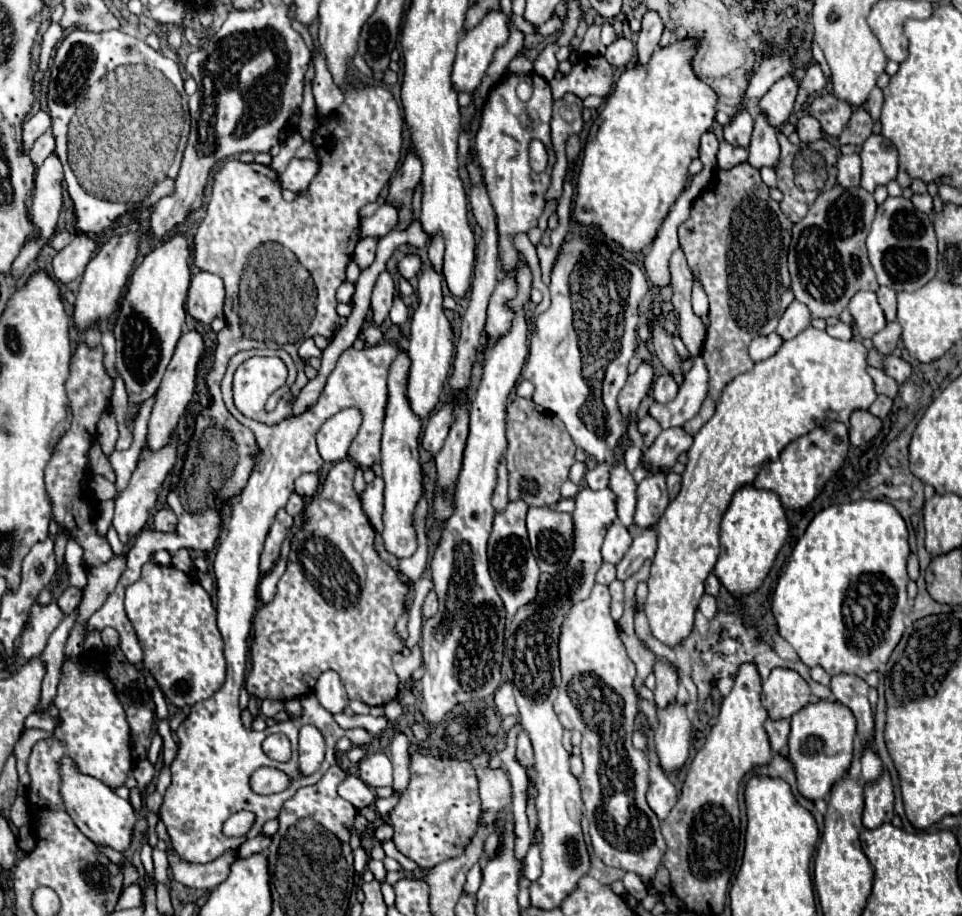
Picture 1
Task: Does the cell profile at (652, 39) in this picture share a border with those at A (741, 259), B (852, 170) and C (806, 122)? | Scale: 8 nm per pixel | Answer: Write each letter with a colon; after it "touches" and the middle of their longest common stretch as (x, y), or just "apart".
A: apart
B: apart
C: apart

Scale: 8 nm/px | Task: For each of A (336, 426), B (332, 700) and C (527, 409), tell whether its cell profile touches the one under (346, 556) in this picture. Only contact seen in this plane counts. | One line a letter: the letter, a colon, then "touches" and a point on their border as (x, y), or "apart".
A: touches (338, 461)
B: touches (338, 677)
C: apart

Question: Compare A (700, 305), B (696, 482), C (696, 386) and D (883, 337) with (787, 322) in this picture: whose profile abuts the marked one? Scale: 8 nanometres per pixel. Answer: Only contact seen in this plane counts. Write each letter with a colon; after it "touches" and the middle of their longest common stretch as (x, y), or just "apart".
A: apart
B: touches (797, 333)
C: apart
D: apart

